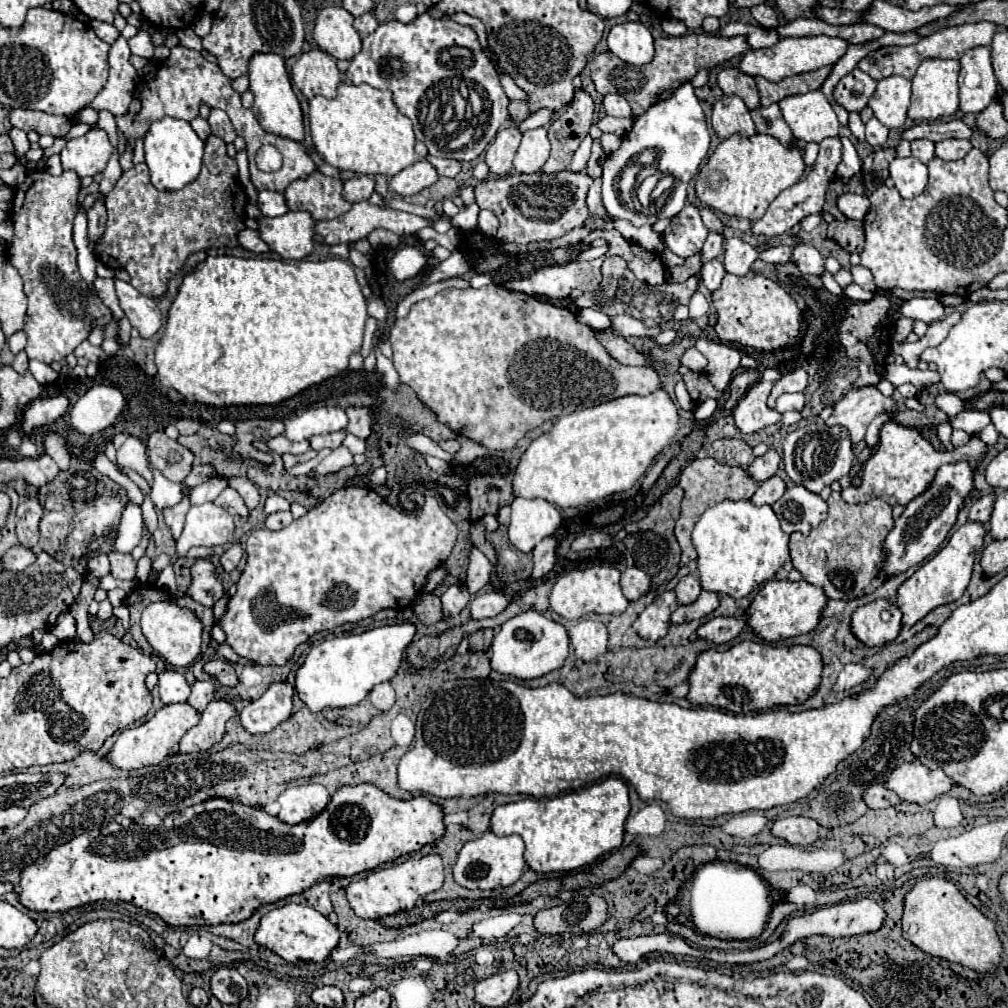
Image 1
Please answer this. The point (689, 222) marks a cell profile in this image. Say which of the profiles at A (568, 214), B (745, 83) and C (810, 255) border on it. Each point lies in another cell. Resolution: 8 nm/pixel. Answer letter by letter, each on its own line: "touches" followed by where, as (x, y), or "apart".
A: apart
B: apart
C: apart

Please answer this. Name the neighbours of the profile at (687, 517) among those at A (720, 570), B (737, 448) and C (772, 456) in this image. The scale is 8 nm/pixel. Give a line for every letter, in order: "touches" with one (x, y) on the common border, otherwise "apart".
A: touches (703, 513)
B: touches (722, 463)
C: touches (753, 477)

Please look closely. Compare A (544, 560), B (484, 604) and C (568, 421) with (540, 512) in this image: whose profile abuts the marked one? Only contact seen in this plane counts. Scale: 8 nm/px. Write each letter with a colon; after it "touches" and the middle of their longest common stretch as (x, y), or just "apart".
A: touches (540, 541)
B: apart
C: touches (540, 498)

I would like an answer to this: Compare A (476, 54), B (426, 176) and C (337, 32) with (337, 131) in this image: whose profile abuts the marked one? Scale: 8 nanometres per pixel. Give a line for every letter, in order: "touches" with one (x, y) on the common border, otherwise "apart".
A: touches (393, 101)
B: touches (403, 168)
C: apart

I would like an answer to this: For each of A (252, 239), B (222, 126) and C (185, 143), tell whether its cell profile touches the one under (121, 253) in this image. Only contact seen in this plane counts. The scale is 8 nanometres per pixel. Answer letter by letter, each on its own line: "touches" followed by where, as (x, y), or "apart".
A: touches (237, 235)
B: touches (219, 137)
C: touches (184, 185)

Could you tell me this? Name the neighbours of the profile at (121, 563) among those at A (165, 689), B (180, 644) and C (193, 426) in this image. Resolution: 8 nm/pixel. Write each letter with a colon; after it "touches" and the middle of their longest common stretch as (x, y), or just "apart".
A: apart
B: apart
C: apart

